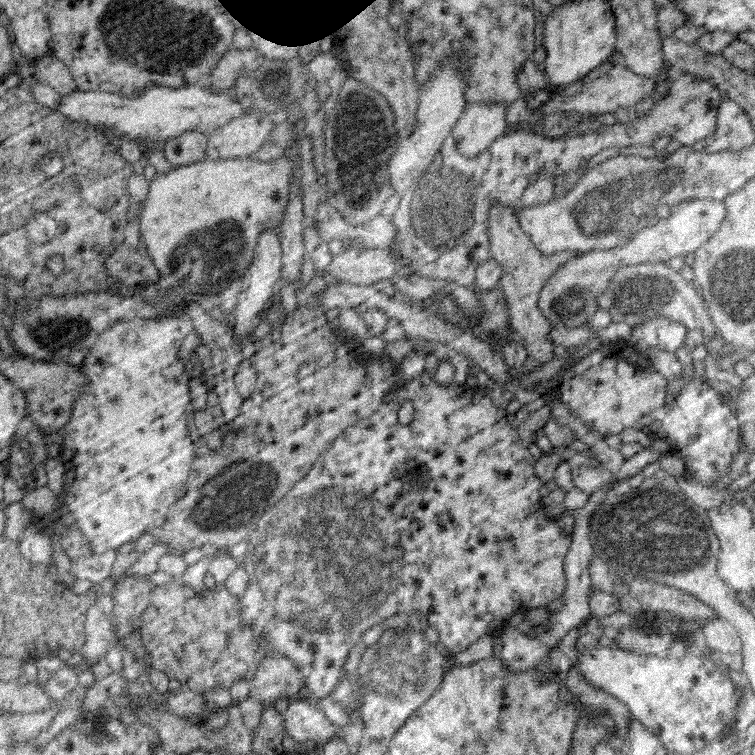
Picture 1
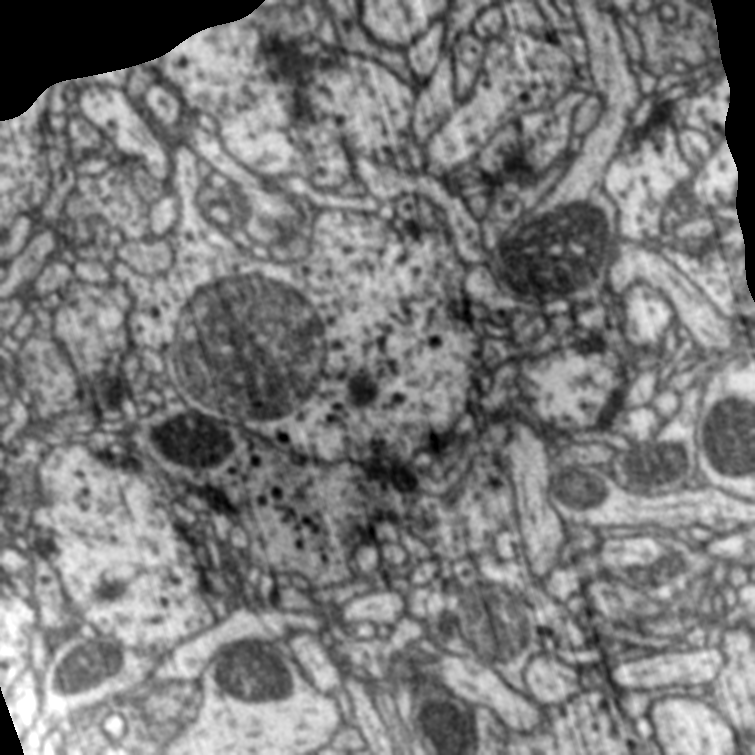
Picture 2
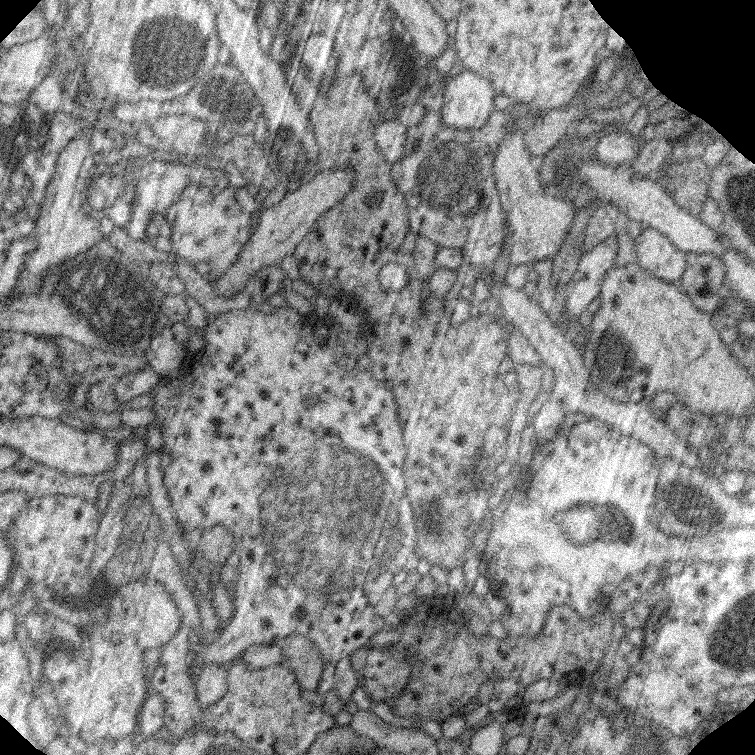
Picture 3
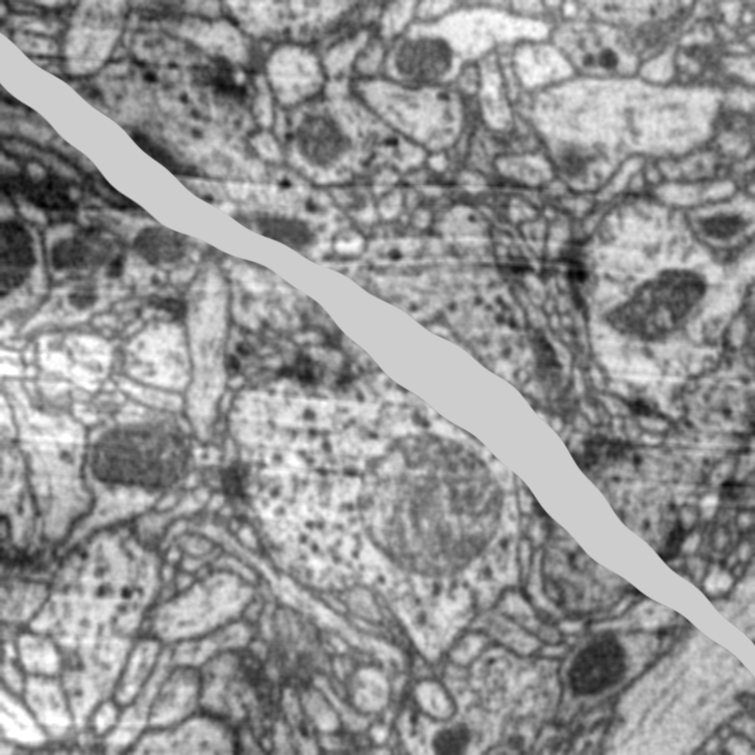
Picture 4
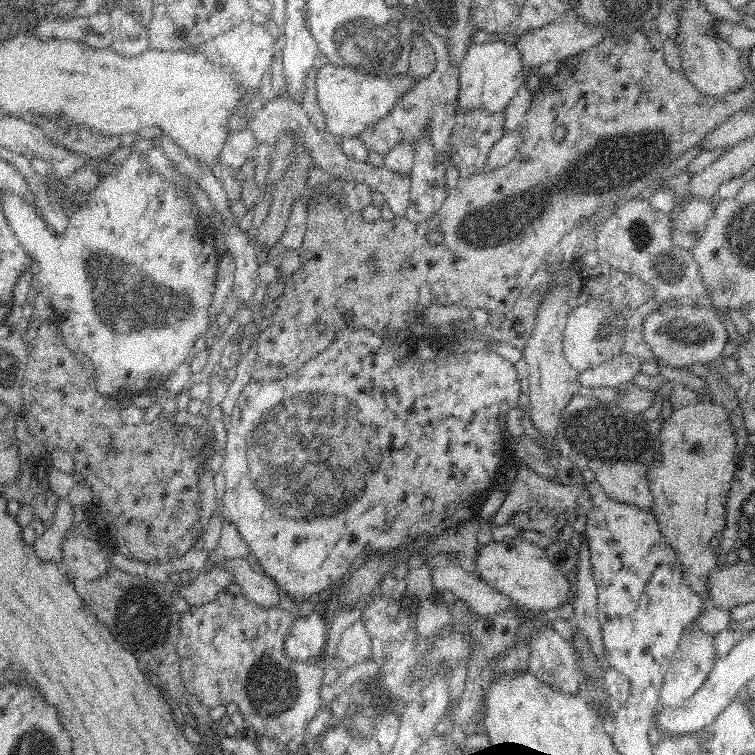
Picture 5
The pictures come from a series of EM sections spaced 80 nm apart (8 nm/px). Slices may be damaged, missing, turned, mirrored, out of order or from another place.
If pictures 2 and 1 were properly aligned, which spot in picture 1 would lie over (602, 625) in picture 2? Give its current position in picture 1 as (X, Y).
(544, 166)

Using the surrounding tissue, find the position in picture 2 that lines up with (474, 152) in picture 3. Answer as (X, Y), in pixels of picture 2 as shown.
(499, 653)

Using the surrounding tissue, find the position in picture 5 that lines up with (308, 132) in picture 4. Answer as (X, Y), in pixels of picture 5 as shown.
(478, 122)

